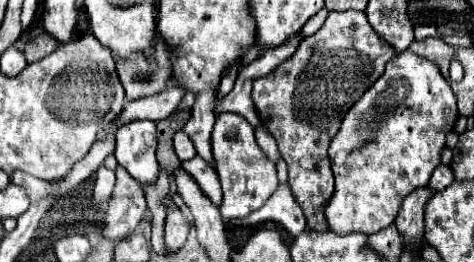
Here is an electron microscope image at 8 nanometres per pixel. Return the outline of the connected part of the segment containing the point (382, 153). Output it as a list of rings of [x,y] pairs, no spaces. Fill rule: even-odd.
[[[411,51],[395,55],[395,59],[387,63],[385,73],[347,111],[339,133],[329,145],[329,159],[335,175],[335,193],[325,209],[329,229],[337,235],[347,235],[353,231],[371,235],[389,227],[397,217],[401,201],[411,191],[429,183],[433,169],[441,163],[445,135],[453,131],[457,115],[455,93],[433,63],[427,63],[427,59],[417,57]]]

